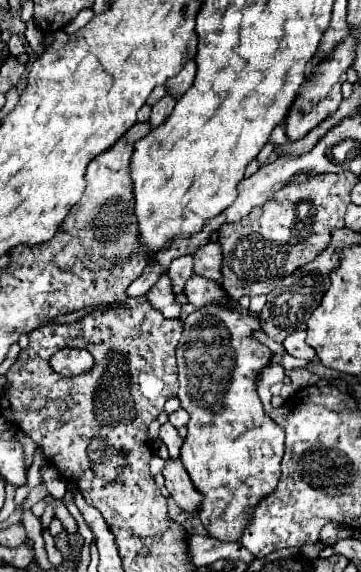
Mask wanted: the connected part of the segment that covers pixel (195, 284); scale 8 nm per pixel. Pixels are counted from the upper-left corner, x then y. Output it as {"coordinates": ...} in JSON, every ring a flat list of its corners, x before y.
{"coordinates":[[193,273,193,277,185,283,185,291,183,291,183,293,187,295,189,303,193,303,195,307,203,307,203,305,213,303,213,301,219,299,219,301,229,303,229,305,233,305,235,309,239,309,239,303,237,303,237,301,231,301,231,299,223,293,223,289,219,287,219,283,209,281,209,279,205,279,203,275,197,275,197,273]]}

